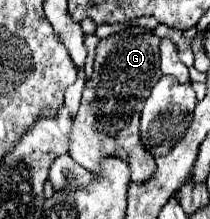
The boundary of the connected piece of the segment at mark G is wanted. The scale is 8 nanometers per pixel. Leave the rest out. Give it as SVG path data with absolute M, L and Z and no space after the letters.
M143 17L133 25L137 27L121 29L119 33L103 39L97 47L95 71L89 87L107 89L107 93L83 91L83 103L79 105L77 117L73 121L73 131L69 135L69 155L95 175L103 171L101 161L105 157L117 157L129 165L131 183L145 183L151 179L157 165L151 153L143 151L143 145L139 141L139 113L149 89L161 79L159 37L153 31L147 31L155 29L159 23L151 17Z

